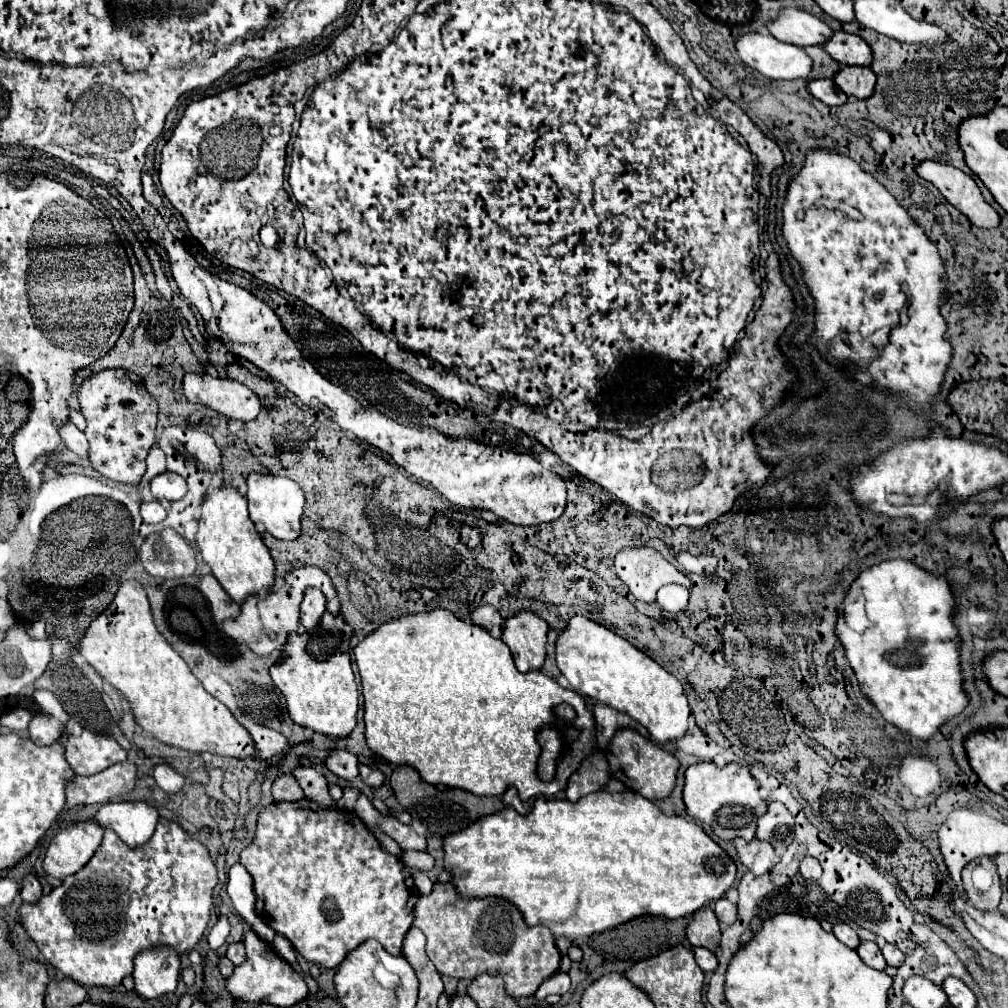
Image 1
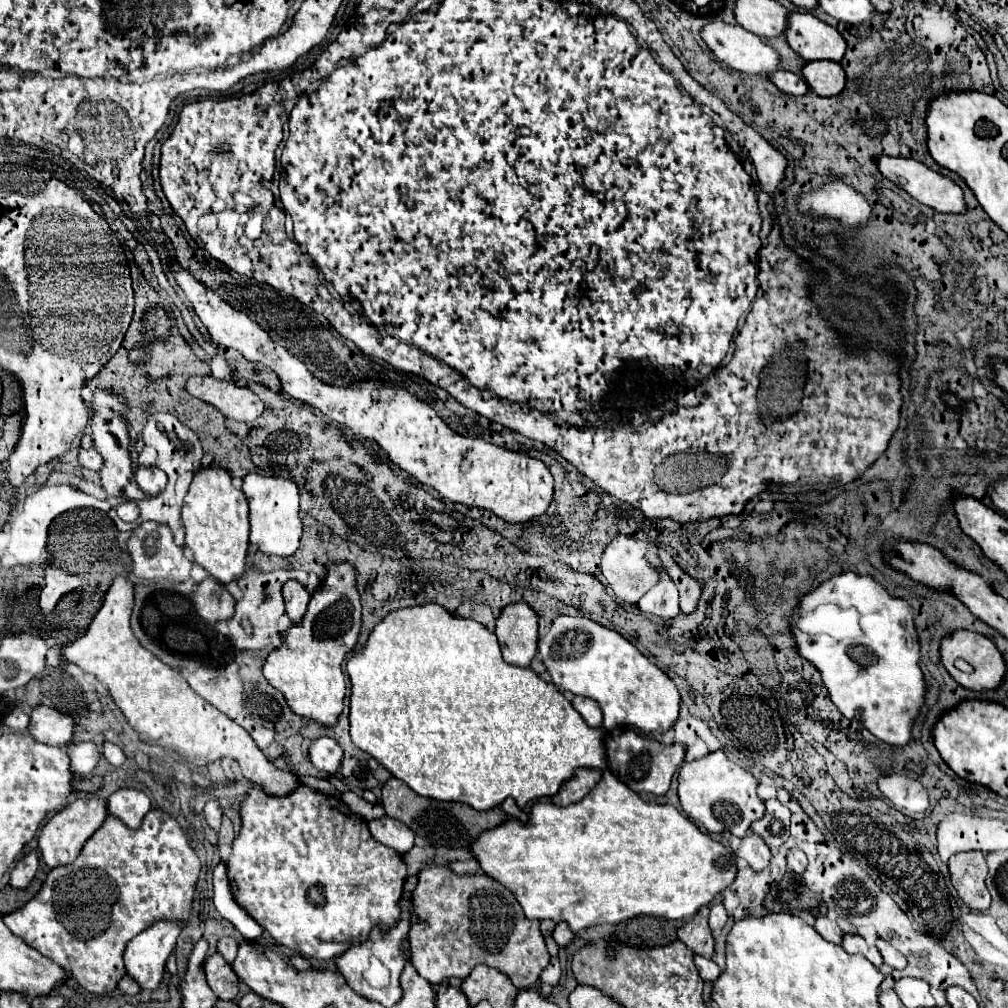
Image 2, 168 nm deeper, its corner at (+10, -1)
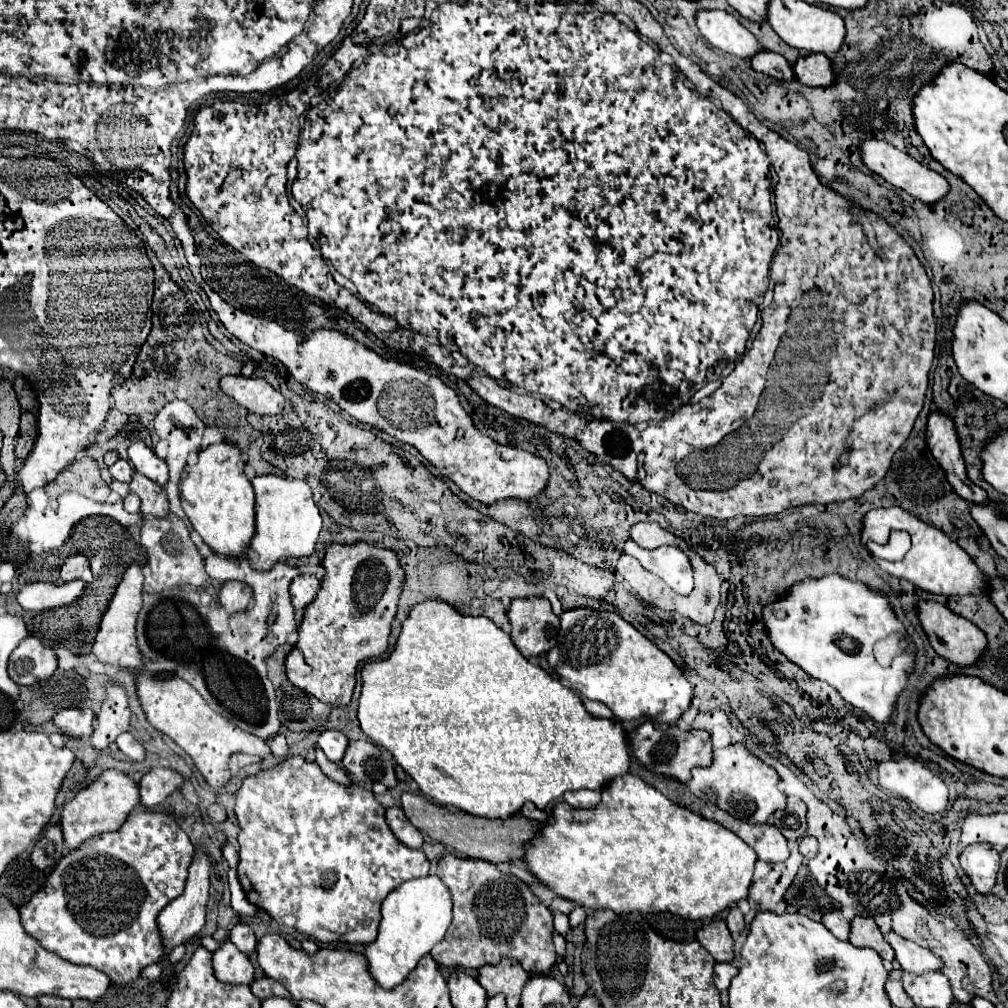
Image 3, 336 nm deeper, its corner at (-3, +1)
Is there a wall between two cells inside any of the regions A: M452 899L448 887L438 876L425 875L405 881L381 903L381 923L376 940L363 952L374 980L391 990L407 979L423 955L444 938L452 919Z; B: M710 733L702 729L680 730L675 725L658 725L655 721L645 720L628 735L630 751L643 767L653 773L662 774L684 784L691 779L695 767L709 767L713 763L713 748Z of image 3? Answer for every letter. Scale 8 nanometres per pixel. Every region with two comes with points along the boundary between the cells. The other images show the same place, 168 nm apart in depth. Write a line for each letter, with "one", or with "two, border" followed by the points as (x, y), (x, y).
A: one
B: one

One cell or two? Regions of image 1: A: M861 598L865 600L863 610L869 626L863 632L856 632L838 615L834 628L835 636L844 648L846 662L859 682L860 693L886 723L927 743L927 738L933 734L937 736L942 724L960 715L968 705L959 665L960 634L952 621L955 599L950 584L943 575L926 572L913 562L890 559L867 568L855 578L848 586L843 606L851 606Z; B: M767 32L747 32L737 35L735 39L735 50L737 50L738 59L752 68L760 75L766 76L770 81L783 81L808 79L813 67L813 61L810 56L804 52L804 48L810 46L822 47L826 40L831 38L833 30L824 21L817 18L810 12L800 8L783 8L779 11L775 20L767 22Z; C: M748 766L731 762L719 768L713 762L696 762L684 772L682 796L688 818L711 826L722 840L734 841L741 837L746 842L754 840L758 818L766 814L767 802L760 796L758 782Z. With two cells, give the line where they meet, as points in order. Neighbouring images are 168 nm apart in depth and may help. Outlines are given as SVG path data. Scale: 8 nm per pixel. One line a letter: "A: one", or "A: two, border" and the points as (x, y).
A: one
B: two, border (767, 32), (780, 41), (799, 45), (803, 49)
C: one

